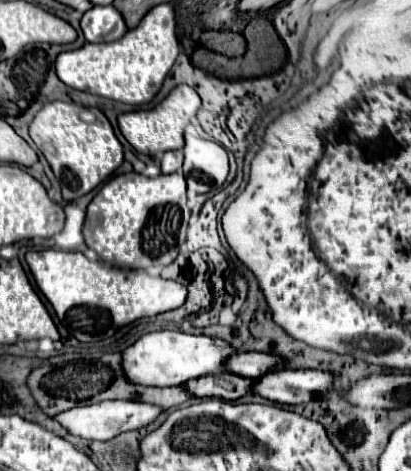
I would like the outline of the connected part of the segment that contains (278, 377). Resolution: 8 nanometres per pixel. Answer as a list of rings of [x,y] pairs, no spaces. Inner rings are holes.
[[[272,370],[254,380],[250,390],[270,402],[300,404],[312,400],[314,394],[330,388],[332,378],[328,372],[314,370]]]

